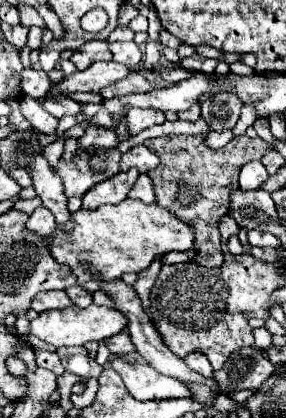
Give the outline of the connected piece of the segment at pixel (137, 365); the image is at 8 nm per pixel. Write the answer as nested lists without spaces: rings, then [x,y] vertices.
[[[123,358],[113,360],[113,370],[123,378],[127,390],[137,400],[167,400],[167,398],[190,398],[189,388],[175,380],[159,374],[145,362],[125,362]]]

